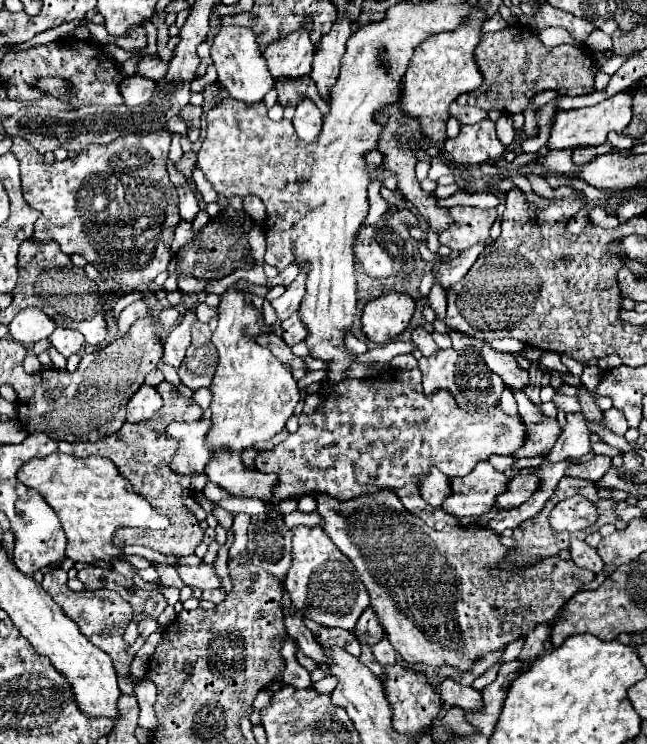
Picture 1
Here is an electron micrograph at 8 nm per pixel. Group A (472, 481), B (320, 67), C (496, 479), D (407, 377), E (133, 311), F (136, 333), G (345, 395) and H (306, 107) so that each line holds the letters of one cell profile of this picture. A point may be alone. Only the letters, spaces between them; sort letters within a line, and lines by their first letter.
A C
B
D G
E
F
H

